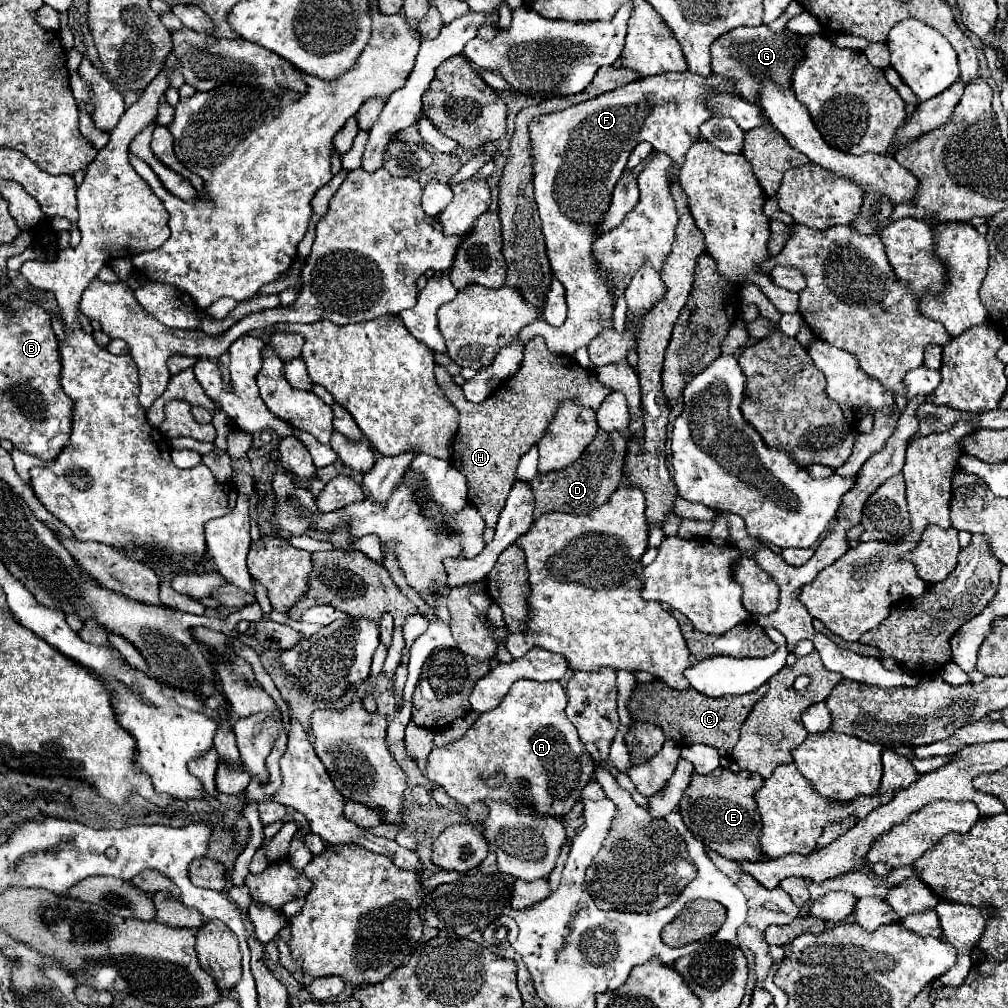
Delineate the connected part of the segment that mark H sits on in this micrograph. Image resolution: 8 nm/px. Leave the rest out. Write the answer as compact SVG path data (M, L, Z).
M535 336L525 346L525 358L519 372L513 378L503 380L481 404L469 402L463 396L461 386L457 386L451 380L451 374L439 364L435 366L435 378L443 394L457 408L461 420L461 432L457 430L453 440L451 464L467 478L469 502L477 506L489 528L495 528L499 512L505 506L505 498L515 482L515 468L519 458L543 438L559 402L575 400L597 410L603 398L613 392L597 382L595 370L581 368L573 356L549 352L541 336Z

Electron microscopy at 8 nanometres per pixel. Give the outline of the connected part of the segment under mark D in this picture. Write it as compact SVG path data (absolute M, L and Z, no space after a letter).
M597 430L593 442L585 448L581 458L569 464L565 470L555 470L549 474L537 474L529 486L535 496L535 518L545 512L569 512L575 516L589 514L593 508L605 504L609 496L619 488L623 476L623 456L627 448L627 438L621 432Z

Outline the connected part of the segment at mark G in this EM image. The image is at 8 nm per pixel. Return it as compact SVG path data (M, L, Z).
M765 24L757 28L733 28L731 32L717 38L711 46L711 68L715 74L733 78L737 84L737 92L741 98L759 104L759 82L761 78L773 78L777 84L783 84L785 88L791 84L791 72L795 62L803 56L803 48L799 48L795 34L791 32L771 32Z

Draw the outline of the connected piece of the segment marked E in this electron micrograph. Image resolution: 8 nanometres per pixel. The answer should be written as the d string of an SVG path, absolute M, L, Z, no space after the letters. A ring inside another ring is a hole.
M717 768L705 776L693 774L687 790L679 802L679 814L685 826L693 832L697 840L701 840L707 848L729 860L749 860L757 862L763 858L759 850L759 834L761 834L761 818L757 812L757 802L753 798L755 790L763 784L759 774L751 772L731 772L729 768Z

